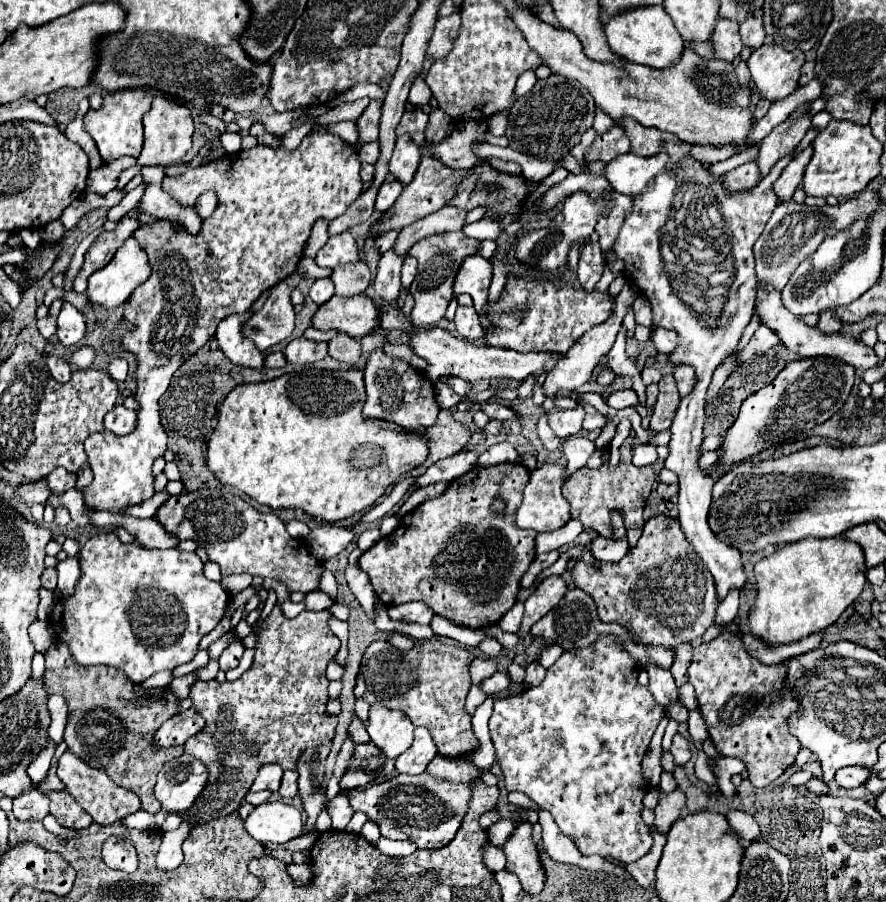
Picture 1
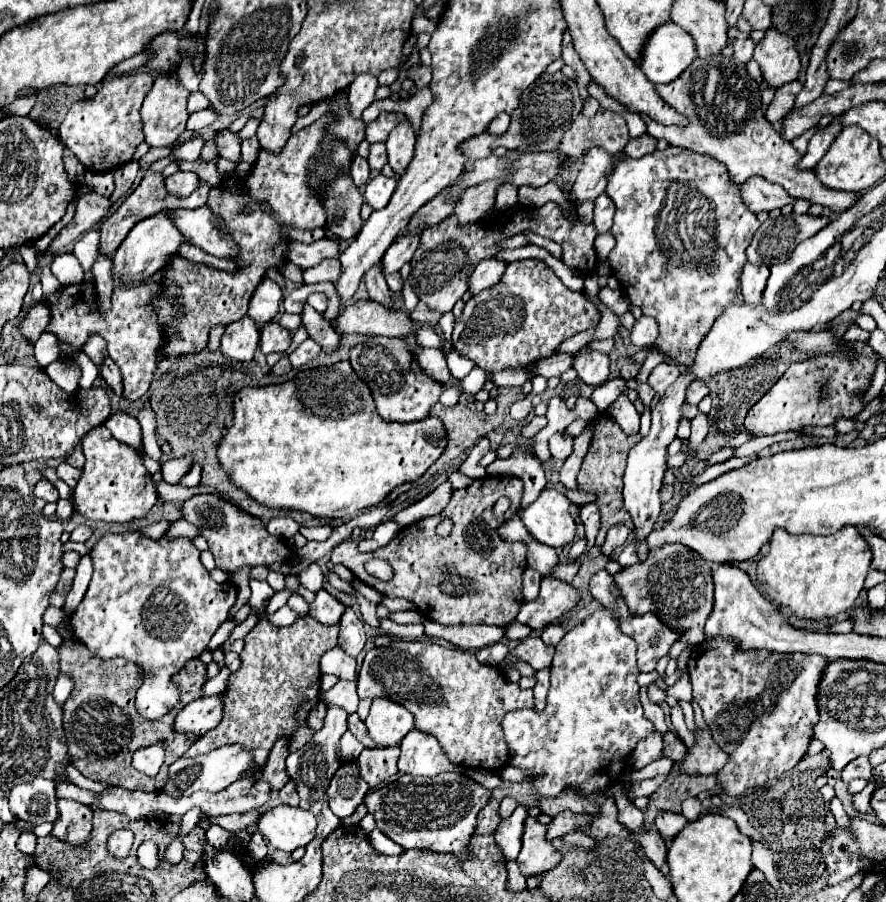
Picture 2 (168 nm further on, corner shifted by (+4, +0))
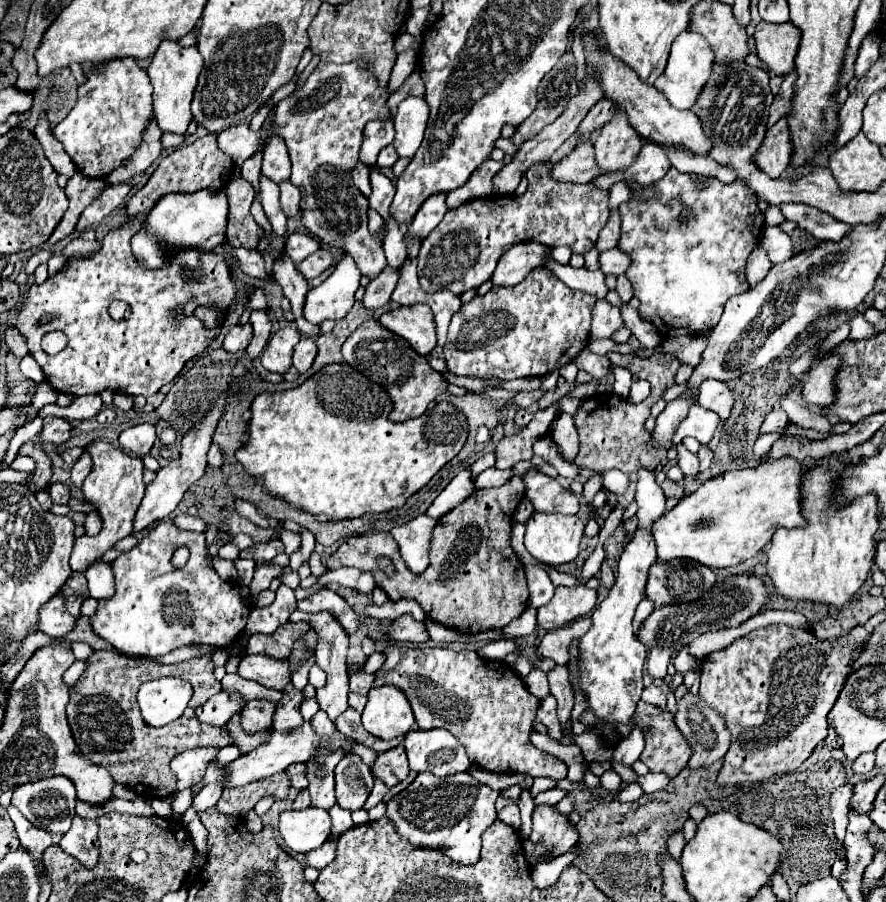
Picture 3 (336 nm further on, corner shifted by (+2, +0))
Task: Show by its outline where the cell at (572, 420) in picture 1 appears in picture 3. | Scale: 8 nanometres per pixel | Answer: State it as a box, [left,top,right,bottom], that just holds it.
[496,406,556,469]

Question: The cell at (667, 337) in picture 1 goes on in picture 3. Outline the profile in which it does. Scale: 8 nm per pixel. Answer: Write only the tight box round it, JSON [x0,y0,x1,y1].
[621,305,661,349]

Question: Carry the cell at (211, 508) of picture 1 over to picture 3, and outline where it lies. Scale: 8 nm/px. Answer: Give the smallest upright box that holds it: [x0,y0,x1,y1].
[239,539,285,563]

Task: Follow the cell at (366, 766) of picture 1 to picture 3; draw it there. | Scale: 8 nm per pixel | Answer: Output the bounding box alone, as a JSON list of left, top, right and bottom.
[371,745,409,787]

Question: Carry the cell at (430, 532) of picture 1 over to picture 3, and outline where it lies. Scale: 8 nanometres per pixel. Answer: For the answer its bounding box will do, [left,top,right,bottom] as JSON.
[327,461,533,633]

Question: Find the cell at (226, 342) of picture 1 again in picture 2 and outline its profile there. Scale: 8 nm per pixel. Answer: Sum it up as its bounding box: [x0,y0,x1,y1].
[221,317,259,361]

